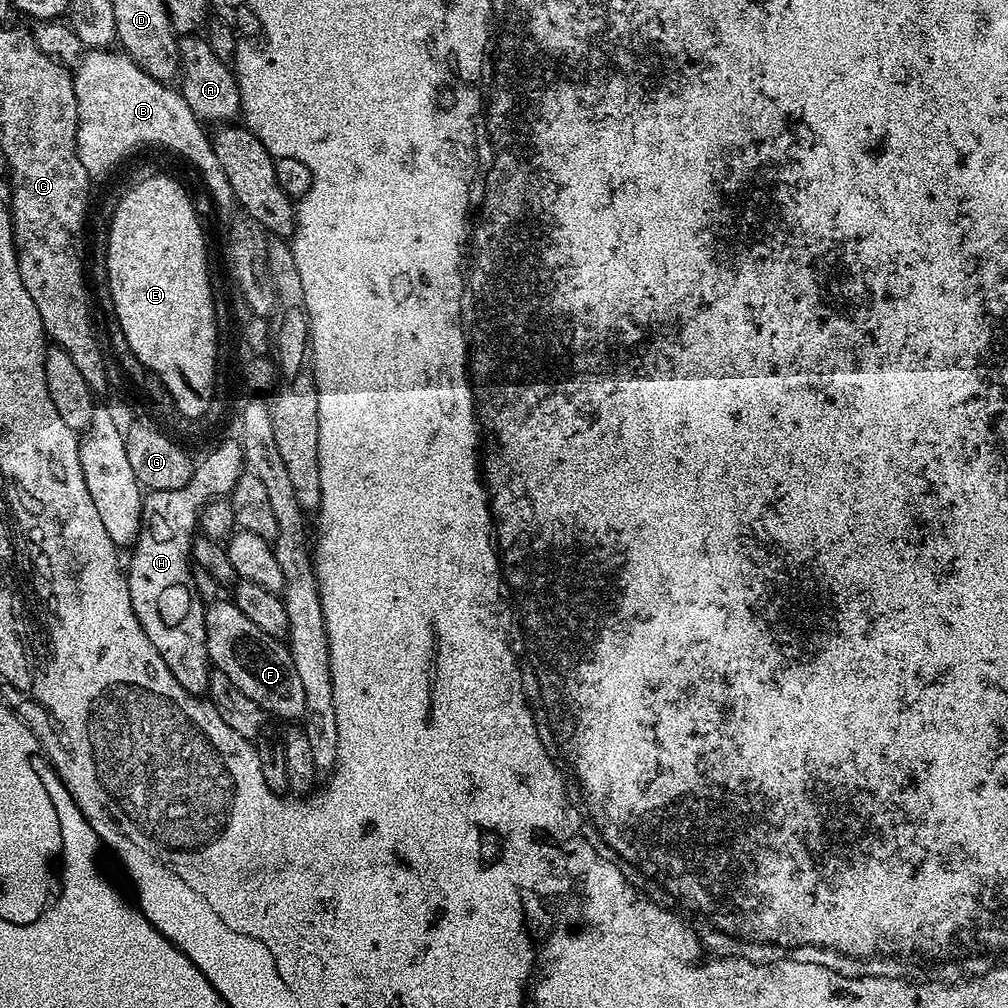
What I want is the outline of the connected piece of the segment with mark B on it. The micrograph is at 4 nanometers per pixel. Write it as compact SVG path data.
M106 48L85 51L74 65L72 81L78 98L78 162L86 166L89 178L96 181L110 175L131 152L153 144L189 160L200 171L213 202L222 211L234 208L234 190L230 190L230 182L226 182L222 166L218 166L209 133L175 87L150 78L123 50Z

